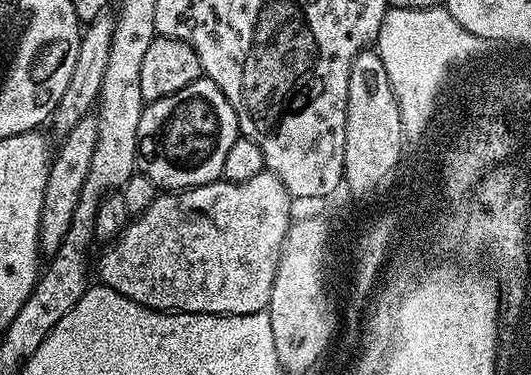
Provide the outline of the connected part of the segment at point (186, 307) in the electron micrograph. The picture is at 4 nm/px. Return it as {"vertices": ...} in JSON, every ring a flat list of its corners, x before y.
{"vertices":[[267,172,241,182,217,180,188,190,164,192,100,254,100,278,105,286,151,310,186,314,253,314,268,309,284,237,294,221,294,199,278,176]]}

